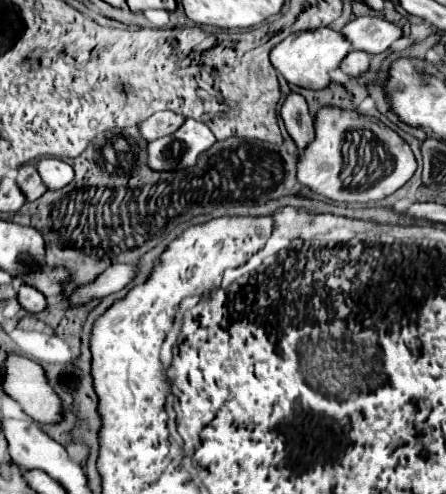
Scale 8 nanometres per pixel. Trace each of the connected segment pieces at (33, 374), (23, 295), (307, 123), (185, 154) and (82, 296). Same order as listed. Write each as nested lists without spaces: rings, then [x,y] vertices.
[[[7,353],[5,361],[3,361],[3,385],[1,387],[3,387],[3,393],[7,397],[11,397],[21,407],[21,411],[27,417],[31,417],[33,421],[43,423],[43,425],[57,425],[63,421],[61,397],[49,385],[47,375],[39,363],[27,359],[23,355],[17,355],[17,353]]]
[[[21,285],[17,299],[19,299],[19,303],[21,303],[29,313],[41,313],[41,311],[47,307],[45,295],[39,293],[37,289],[29,287],[29,285]]]
[[[291,93],[281,105],[281,117],[287,133],[295,139],[297,149],[303,151],[315,139],[313,117],[309,115],[307,101],[299,93]]]
[[[185,119],[173,135],[155,139],[147,145],[147,165],[153,171],[185,171],[195,167],[197,157],[213,143],[215,135],[205,123]]]
[[[113,265],[103,275],[99,275],[95,279],[95,283],[79,287],[73,293],[71,303],[73,305],[79,305],[79,303],[91,301],[95,297],[105,297],[105,295],[117,293],[123,287],[127,287],[135,279],[135,275],[137,275],[137,267],[135,265]]]

